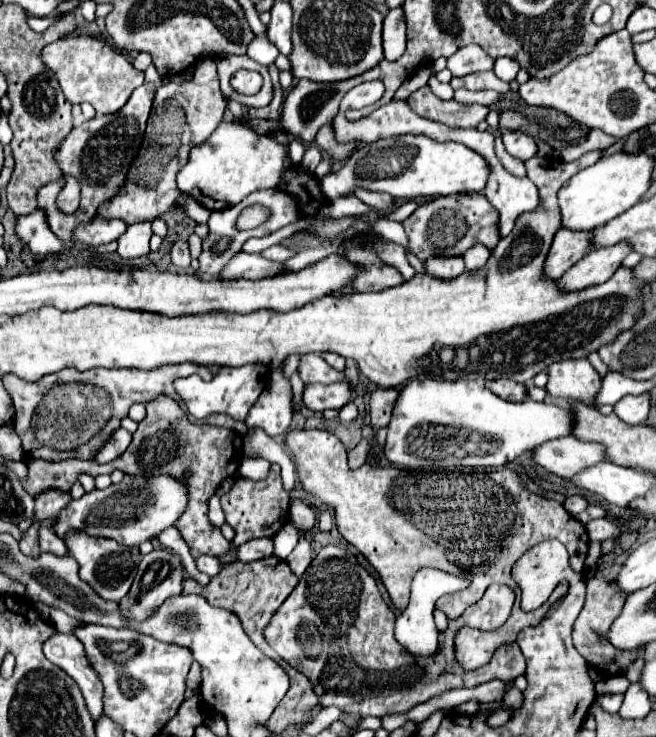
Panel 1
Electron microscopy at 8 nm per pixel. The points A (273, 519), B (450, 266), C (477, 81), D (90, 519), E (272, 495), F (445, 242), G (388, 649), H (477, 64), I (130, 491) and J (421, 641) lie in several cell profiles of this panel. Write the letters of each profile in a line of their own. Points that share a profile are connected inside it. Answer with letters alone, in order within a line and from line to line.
A E
B
C
D I
F
G
H
J

